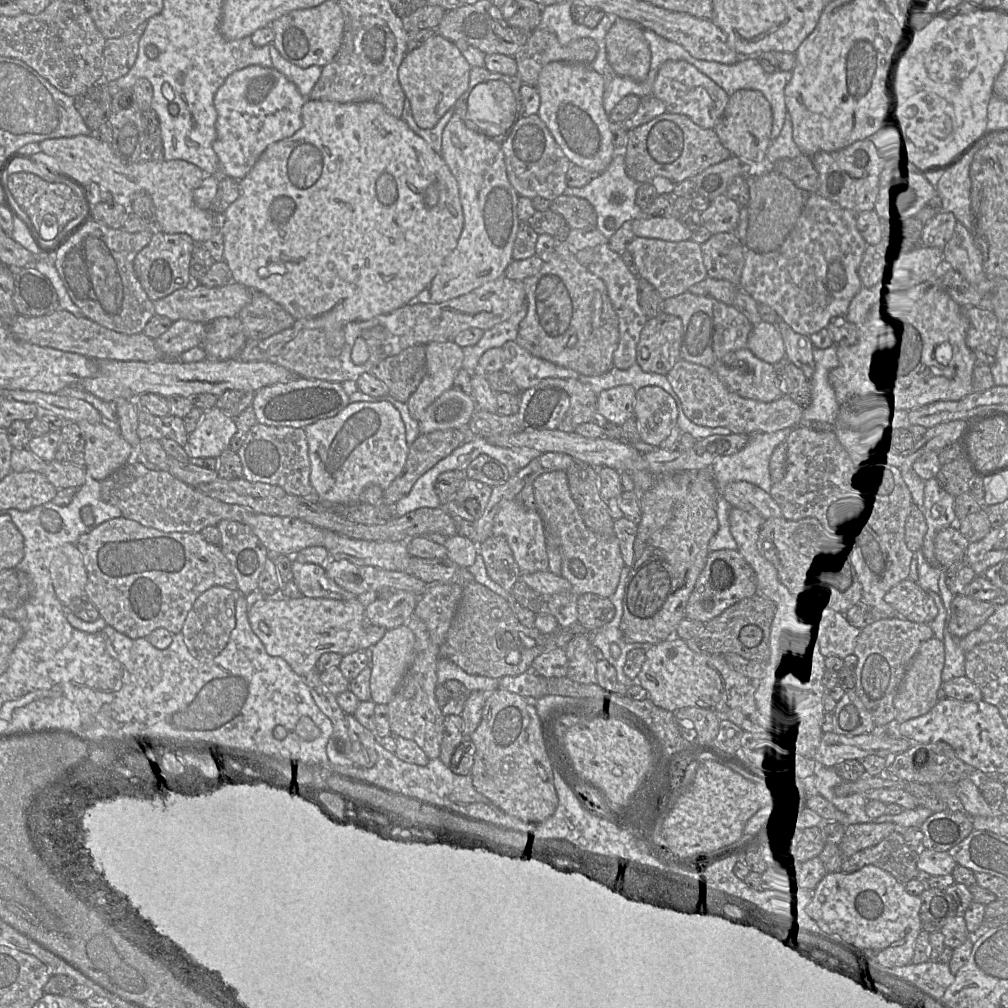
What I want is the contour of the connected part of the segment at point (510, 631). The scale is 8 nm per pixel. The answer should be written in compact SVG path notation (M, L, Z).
M472 581L463 586L461 600L447 632L445 642L440 647L440 656L445 656L468 674L481 675L492 678L517 676L528 670L534 659L540 654L554 648L565 649L569 641L577 635L589 635L590 630L579 623L568 627L558 627L550 634L543 634L537 628L522 625L514 614L507 599L499 596L486 586Z

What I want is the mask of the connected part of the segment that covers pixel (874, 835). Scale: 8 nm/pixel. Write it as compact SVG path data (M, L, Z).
M891 822L855 823L845 826L839 844L843 857L851 856L859 850L878 844L896 829L897 826Z

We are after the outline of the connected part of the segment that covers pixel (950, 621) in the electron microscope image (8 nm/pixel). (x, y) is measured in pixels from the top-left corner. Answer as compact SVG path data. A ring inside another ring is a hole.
M965 594L954 595L947 613L947 628L955 638L962 638L987 622L995 605L975 600Z

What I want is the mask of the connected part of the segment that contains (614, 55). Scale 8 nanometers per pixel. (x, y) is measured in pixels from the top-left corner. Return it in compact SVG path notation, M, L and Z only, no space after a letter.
M617 17L605 37L607 59L615 74L636 82L647 78L651 62L643 31L636 22Z

